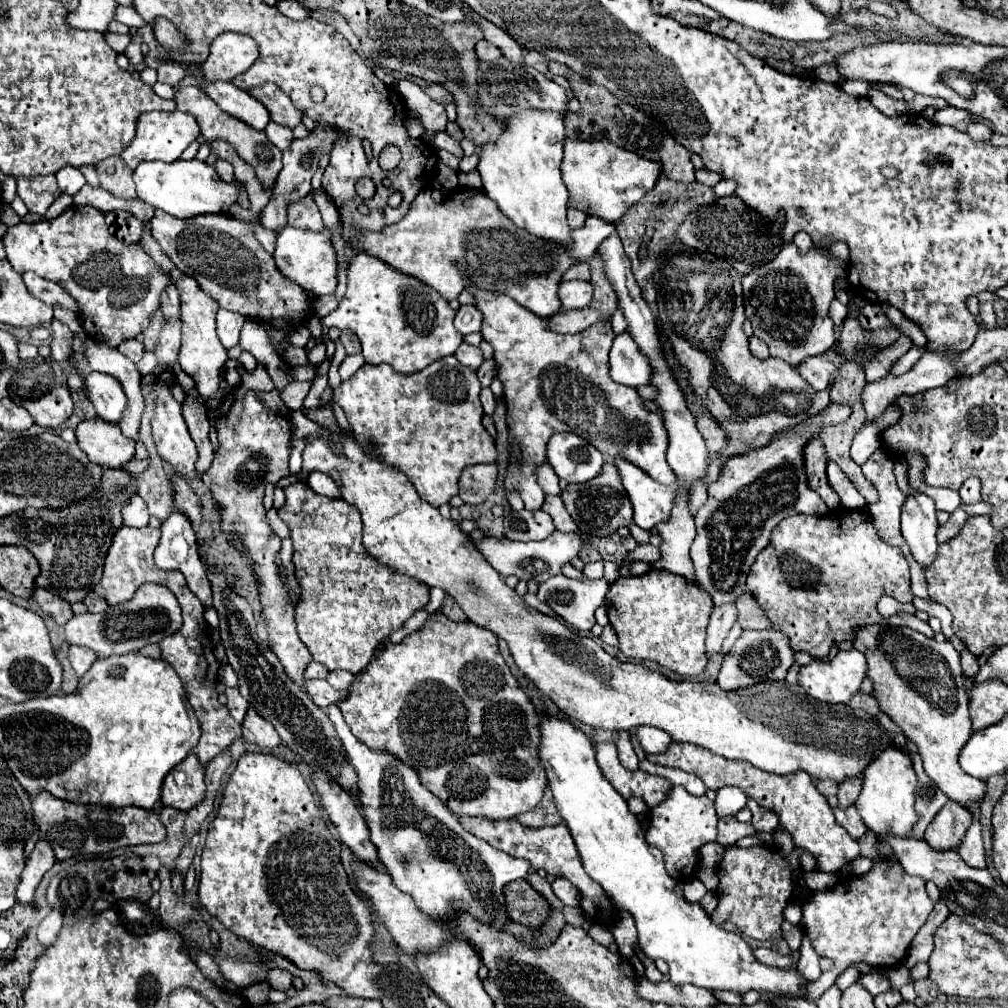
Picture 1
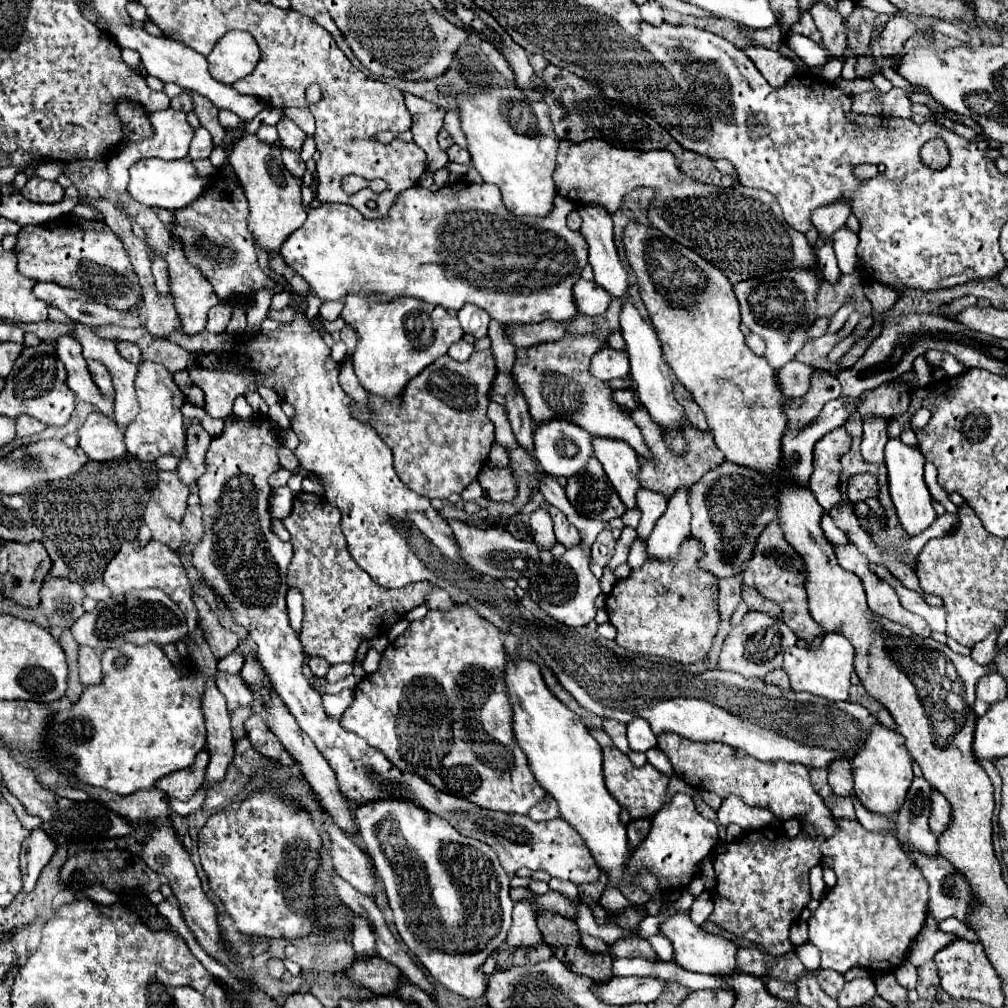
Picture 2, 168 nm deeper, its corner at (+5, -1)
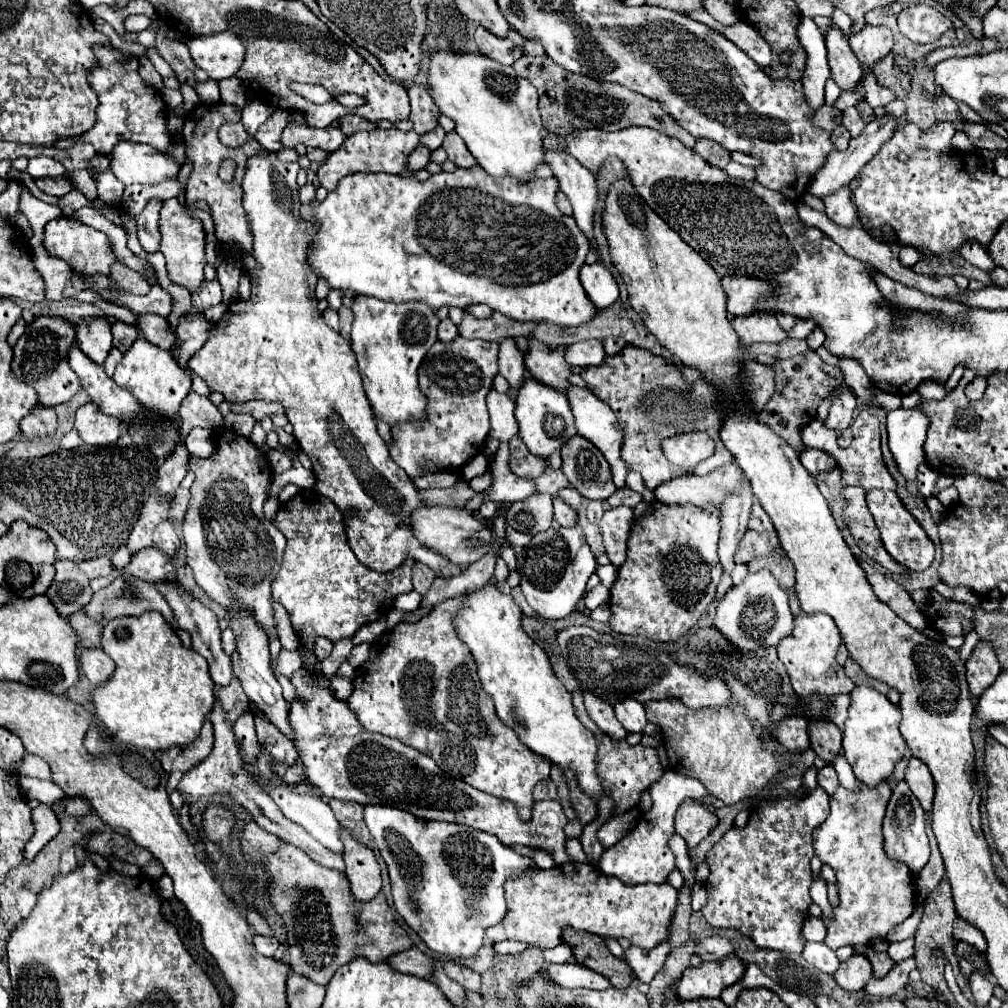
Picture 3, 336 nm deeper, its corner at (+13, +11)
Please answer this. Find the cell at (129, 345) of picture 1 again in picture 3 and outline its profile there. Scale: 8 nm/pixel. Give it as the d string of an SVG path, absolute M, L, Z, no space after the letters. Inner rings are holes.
M115 321L111 325L113 329L113 347L121 349L123 353L133 345L133 341L137 339L137 329L133 325L127 325L123 321Z

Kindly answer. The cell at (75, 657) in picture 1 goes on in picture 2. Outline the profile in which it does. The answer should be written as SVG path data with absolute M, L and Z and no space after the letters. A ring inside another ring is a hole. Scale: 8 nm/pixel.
M85 645L79 649L79 677L83 685L97 685L103 679L99 655Z

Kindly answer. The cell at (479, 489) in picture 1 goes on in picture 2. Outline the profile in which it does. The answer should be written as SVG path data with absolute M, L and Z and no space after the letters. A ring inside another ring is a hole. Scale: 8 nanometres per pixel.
M485 467L477 479L495 503L511 503L517 497L517 481L509 467Z

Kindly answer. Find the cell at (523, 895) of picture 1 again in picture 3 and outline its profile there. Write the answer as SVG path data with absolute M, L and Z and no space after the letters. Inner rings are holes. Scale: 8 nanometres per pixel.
M565 927L563 943L571 947L577 963L605 975L613 987L625 989L635 979L629 965L623 959L613 957L601 937L589 935L583 931L573 931L571 927Z

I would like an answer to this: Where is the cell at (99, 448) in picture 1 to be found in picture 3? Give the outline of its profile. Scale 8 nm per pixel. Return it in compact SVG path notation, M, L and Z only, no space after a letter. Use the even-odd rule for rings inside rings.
M85 403L77 409L75 429L87 445L109 445L121 435L121 421L105 415L95 403Z

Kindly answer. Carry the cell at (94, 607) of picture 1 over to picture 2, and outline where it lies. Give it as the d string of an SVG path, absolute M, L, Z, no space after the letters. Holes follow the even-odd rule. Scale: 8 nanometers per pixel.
M97 581L97 583L87 583L85 585L85 595L101 601L101 599L109 599L111 597L111 591L101 581Z

